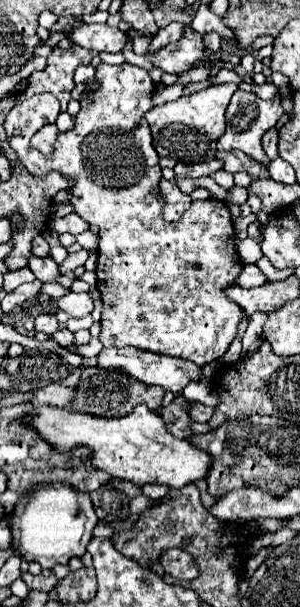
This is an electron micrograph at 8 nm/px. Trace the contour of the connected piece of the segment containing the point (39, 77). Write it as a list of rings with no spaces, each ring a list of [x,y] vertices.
[[[73,44],[69,50],[61,50],[59,46],[53,48],[51,56],[47,58],[47,68],[41,72],[31,74],[31,86],[19,94],[19,98],[29,98],[41,92],[51,92],[59,98],[61,110],[67,112],[67,104],[71,100],[71,90],[75,88],[73,74],[77,66],[91,64],[91,58],[97,52],[85,50],[77,44]]]

